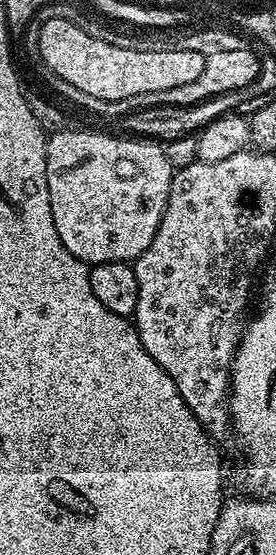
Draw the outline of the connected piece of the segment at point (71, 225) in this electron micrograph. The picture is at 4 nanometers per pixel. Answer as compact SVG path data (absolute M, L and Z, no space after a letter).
M62 135L51 141L51 192L53 226L65 242L65 250L88 266L101 262L134 262L153 242L157 226L165 214L173 169L164 145L150 138L134 138L130 143L108 140L107 137Z

